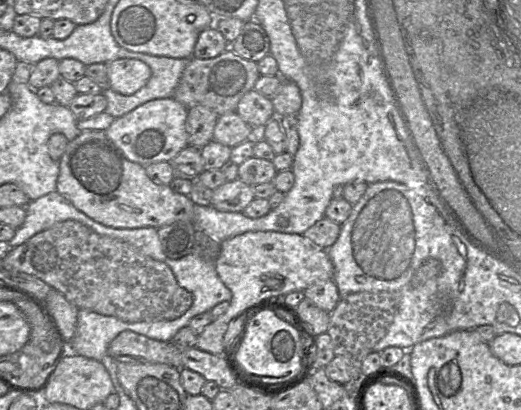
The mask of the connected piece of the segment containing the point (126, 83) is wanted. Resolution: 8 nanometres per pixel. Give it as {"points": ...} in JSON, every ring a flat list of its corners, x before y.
{"points":[[121,58,104,64,107,65,109,87,122,95,136,93,147,84,151,77,150,67,138,59]]}

